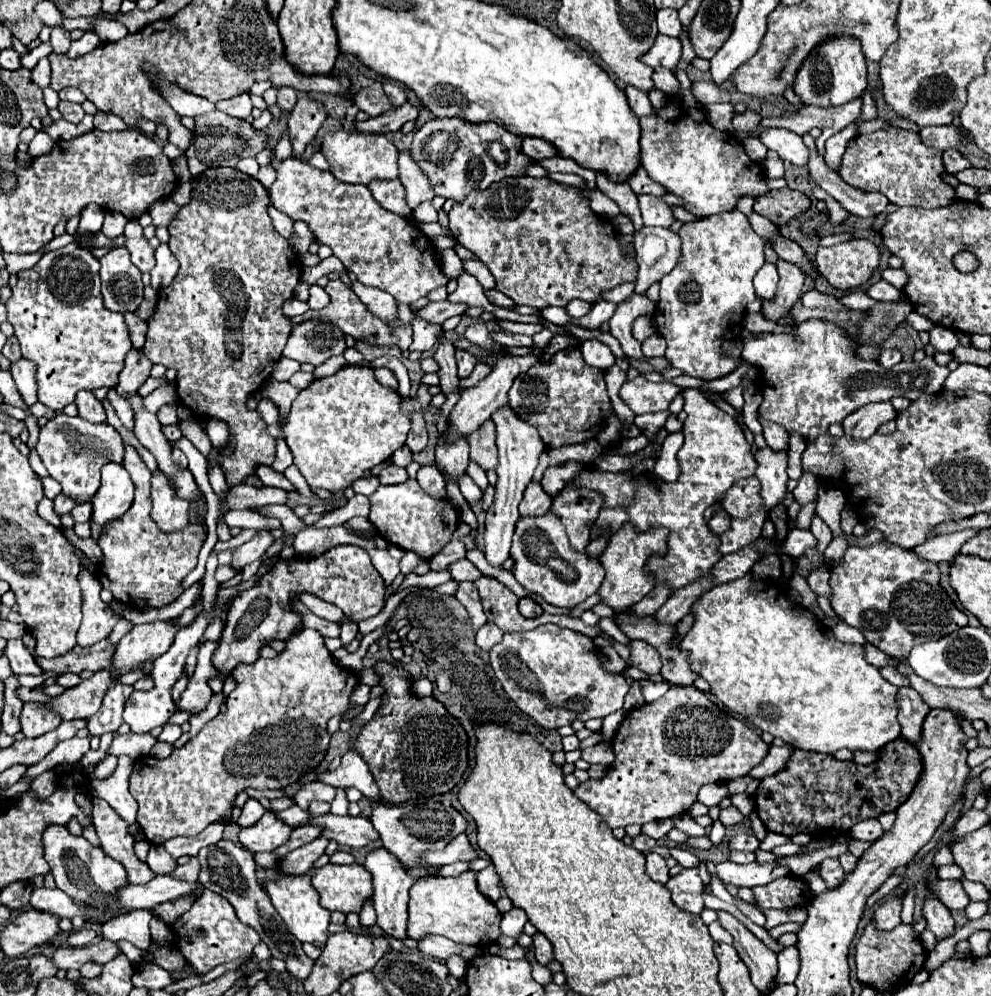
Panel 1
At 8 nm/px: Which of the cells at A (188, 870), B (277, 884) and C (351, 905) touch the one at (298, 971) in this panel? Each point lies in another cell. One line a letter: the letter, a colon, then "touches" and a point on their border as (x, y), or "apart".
A: touches (200, 868)
B: touches (279, 915)
C: apart

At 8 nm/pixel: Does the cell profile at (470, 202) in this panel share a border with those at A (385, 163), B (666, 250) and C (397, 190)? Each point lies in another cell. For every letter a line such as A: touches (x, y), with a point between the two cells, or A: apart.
A: apart
B: touches (636, 263)
C: apart

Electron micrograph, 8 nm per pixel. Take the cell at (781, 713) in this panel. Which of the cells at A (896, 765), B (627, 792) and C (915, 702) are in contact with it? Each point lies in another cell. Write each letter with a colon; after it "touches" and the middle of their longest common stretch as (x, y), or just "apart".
A: touches (811, 750)
B: touches (725, 709)
C: touches (898, 712)

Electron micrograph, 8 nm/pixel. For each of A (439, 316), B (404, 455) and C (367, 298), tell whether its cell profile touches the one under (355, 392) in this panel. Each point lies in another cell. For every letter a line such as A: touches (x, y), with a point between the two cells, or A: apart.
A: apart
B: touches (395, 450)
C: apart

